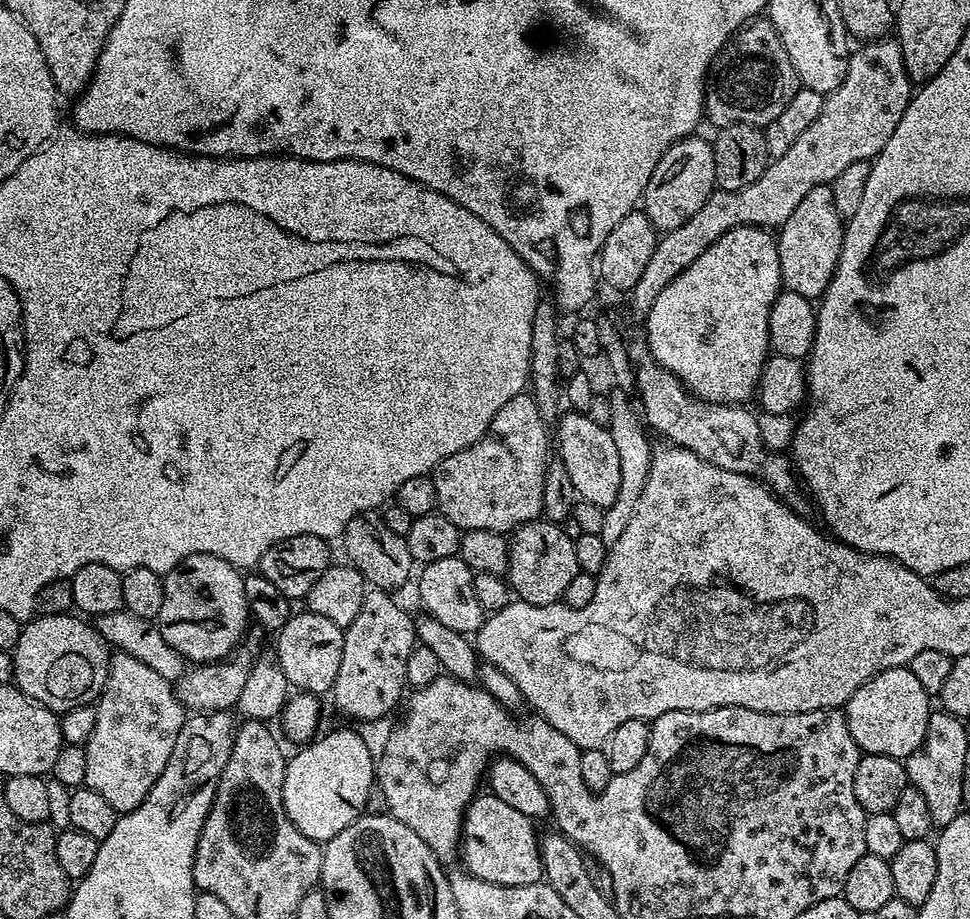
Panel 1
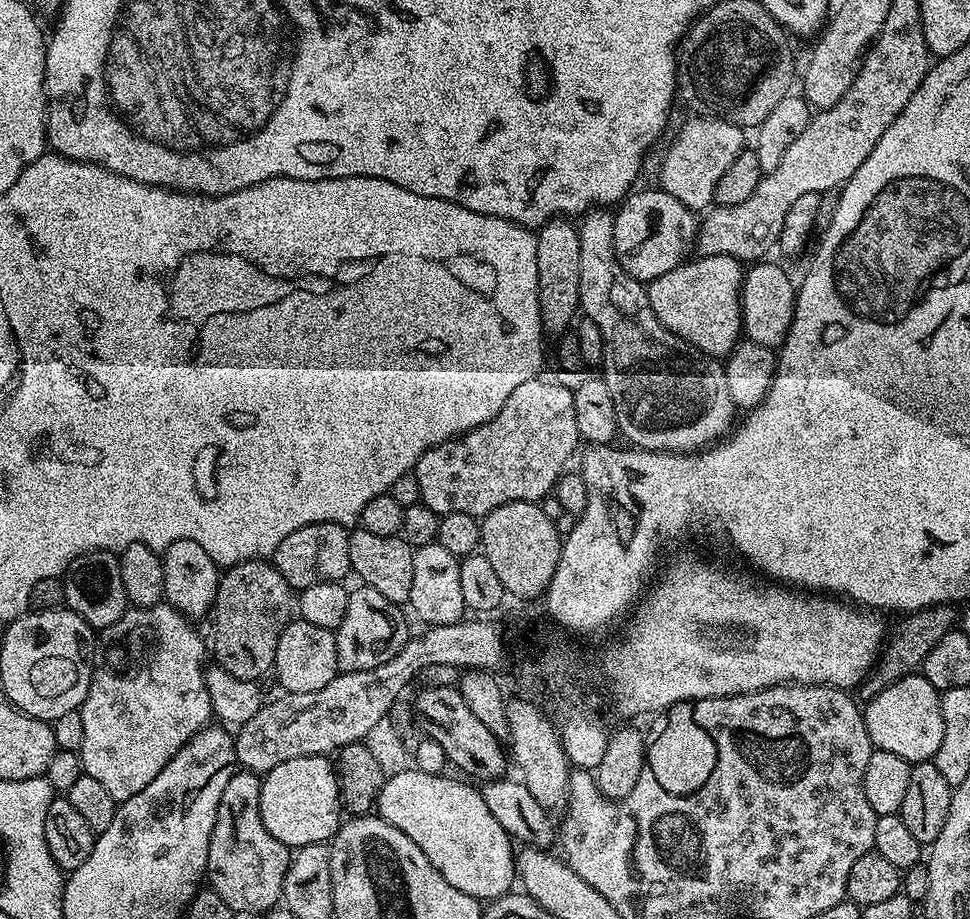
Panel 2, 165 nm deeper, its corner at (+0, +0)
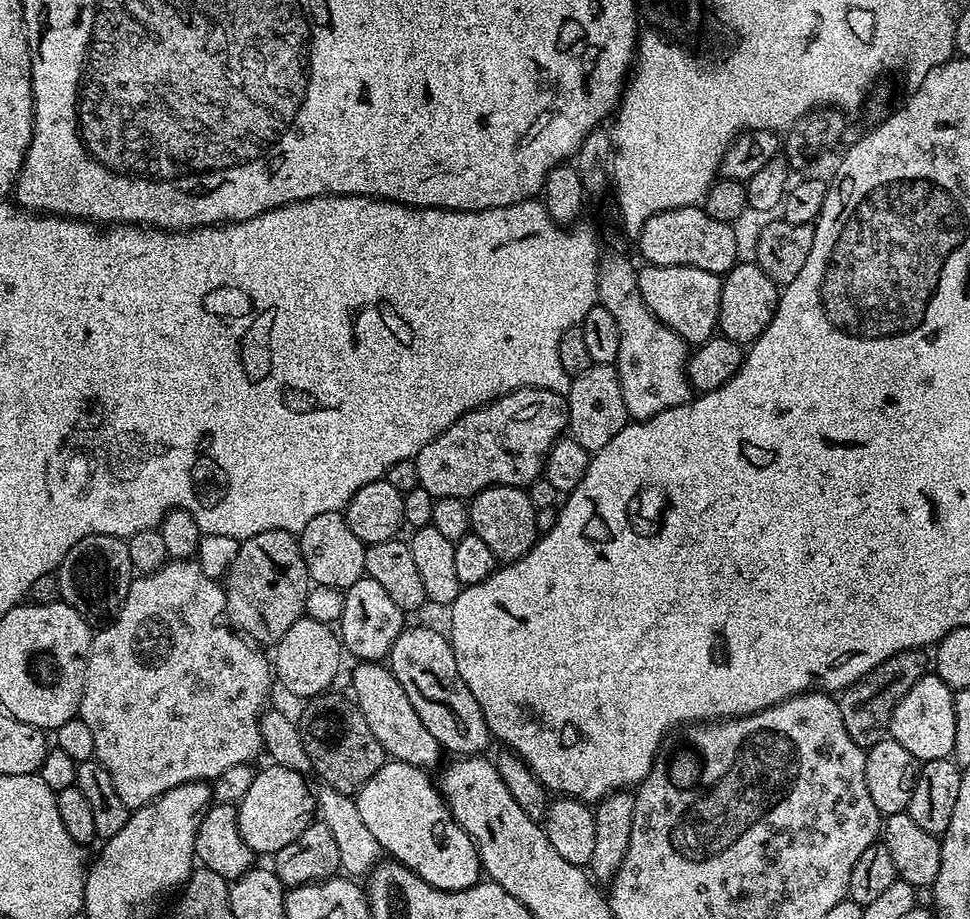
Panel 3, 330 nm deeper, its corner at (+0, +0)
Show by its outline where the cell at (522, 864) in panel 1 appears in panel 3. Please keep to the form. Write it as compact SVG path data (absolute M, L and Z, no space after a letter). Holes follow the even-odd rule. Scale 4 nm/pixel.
M389 759L355 794L358 814L362 814L362 822L366 822L370 834L378 838L381 849L391 859L405 864L414 874L418 874L418 878L430 882L430 886L438 890L461 892L481 883L480 855L470 834L466 834L466 830L462 830L462 826L458 826L458 822L452 817L448 803L441 796L433 777L431 780L428 776L431 775L425 769L415 768L401 760Z

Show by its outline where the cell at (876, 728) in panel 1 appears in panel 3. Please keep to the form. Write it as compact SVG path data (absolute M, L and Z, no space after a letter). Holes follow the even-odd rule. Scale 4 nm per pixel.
M926 674L900 699L898 706L894 706L894 714L890 718L888 736L894 742L899 742L905 750L910 750L914 754L917 762L926 760L947 760L954 750L954 702L953 690L948 688L946 682L935 674Z

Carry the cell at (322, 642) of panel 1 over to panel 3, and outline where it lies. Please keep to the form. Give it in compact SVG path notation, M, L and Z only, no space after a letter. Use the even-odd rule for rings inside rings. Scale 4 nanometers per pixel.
M303 615L286 634L274 645L274 676L292 696L306 696L313 698L321 693L327 693L336 675L340 672L340 656L342 645L337 629L330 624L314 622L310 617Z

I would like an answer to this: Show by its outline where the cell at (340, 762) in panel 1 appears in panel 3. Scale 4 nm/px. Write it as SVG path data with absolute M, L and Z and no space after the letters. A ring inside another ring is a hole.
M273 763L253 775L250 790L241 796L236 817L242 838L253 854L274 854L282 846L290 846L306 826L314 823L316 798L313 785L308 785L305 773L286 769Z

